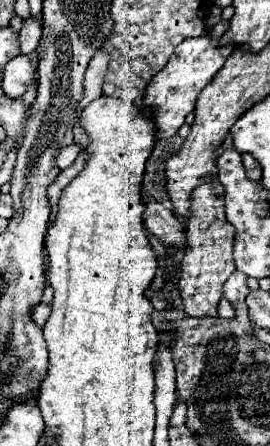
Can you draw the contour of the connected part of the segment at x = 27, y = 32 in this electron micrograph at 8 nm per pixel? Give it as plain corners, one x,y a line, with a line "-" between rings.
29,17
25,23
23,23
23,29
19,33
19,53
21,55
27,55
31,57
35,53
35,47
39,43
39,37
41,37
41,25
35,23
33,17

